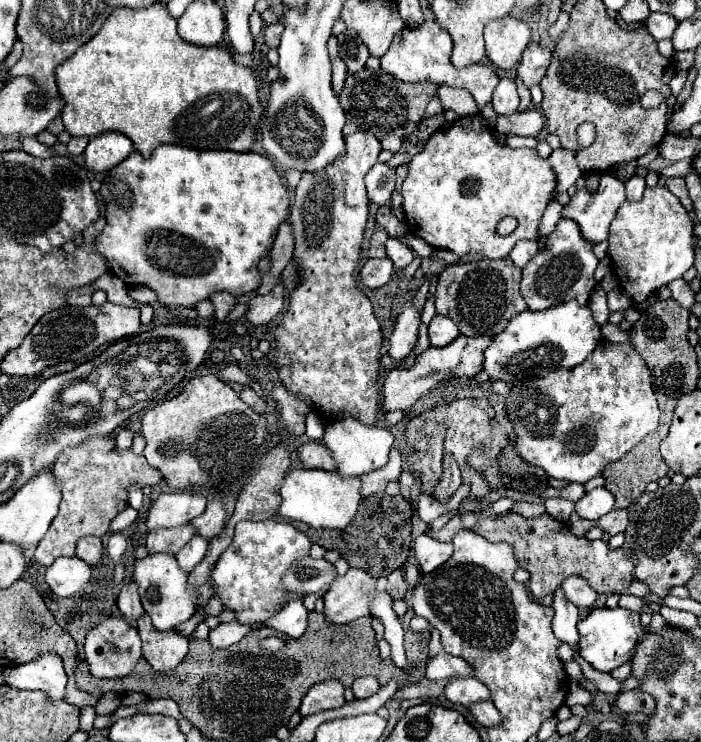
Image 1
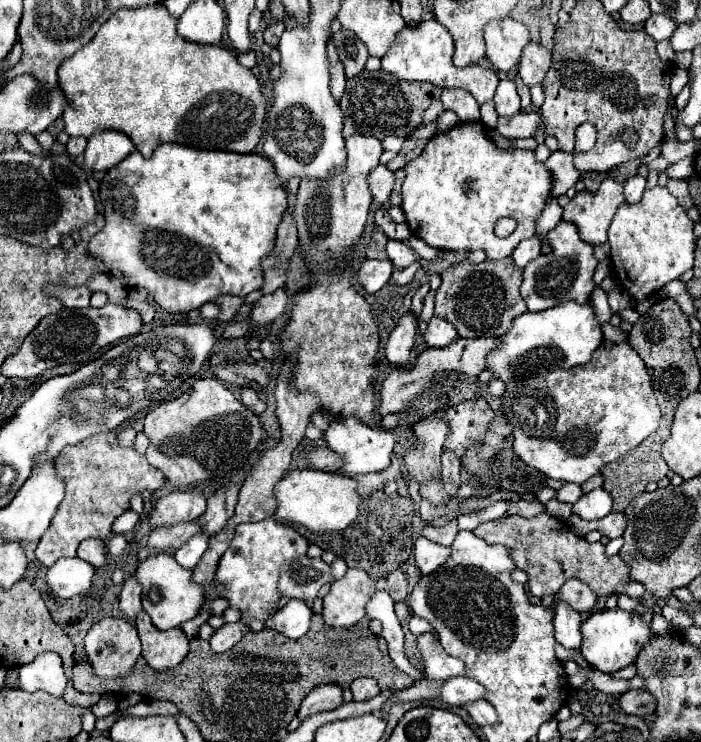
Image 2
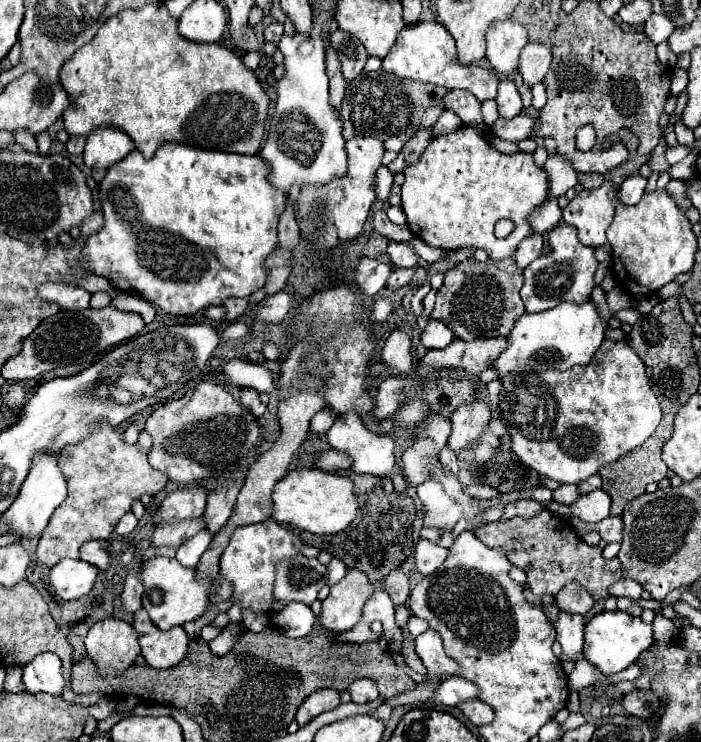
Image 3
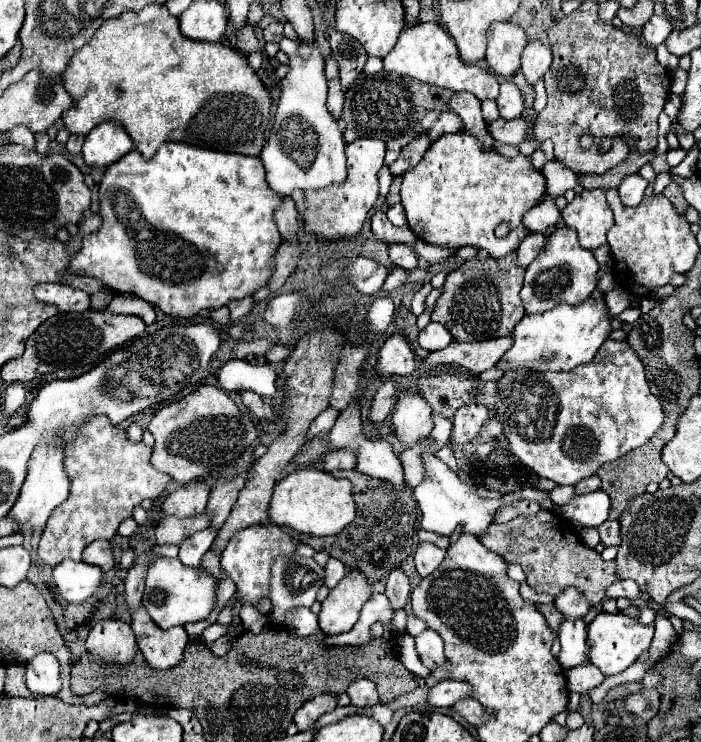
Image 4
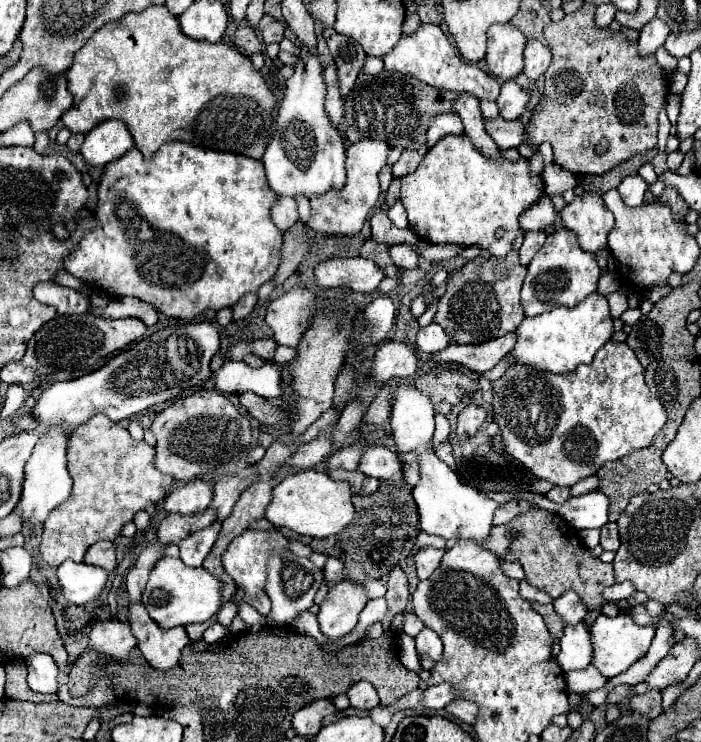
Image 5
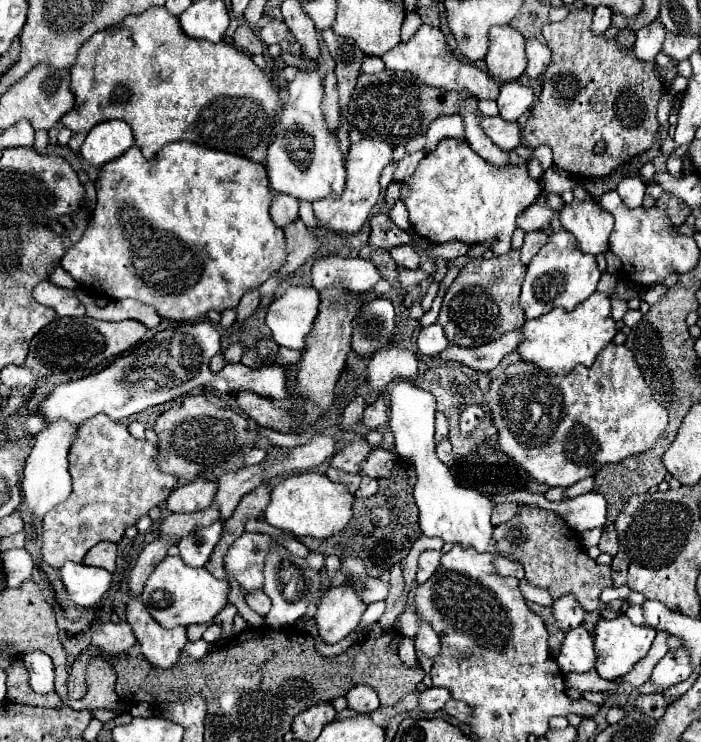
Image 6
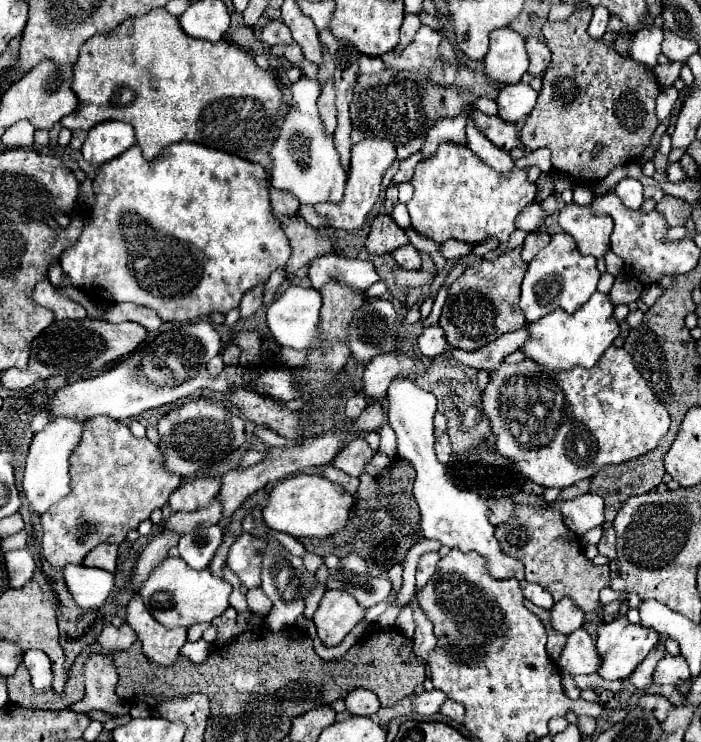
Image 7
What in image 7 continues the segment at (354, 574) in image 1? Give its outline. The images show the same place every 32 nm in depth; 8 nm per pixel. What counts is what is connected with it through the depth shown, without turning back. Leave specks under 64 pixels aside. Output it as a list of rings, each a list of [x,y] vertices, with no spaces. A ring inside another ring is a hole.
[[[326,590],[314,614],[318,638],[326,646],[336,646],[344,636],[364,618],[364,608],[356,604],[356,598],[344,590]]]

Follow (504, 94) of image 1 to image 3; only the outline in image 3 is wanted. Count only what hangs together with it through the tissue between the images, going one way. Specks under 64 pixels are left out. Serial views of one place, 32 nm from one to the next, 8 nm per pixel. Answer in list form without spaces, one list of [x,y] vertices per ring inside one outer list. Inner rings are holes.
[[[502,80],[498,86],[498,94],[496,94],[496,104],[498,104],[498,114],[502,118],[514,118],[516,114],[522,112],[522,100],[520,94],[514,86],[512,80]]]

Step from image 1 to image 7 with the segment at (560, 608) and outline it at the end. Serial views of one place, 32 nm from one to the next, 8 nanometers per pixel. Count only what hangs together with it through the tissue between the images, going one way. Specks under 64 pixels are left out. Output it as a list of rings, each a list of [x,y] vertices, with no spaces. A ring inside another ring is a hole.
[[[578,628],[576,632],[568,634],[566,646],[558,660],[558,666],[560,666],[560,670],[570,672],[570,674],[598,672],[600,656],[596,652],[594,638],[584,628]]]

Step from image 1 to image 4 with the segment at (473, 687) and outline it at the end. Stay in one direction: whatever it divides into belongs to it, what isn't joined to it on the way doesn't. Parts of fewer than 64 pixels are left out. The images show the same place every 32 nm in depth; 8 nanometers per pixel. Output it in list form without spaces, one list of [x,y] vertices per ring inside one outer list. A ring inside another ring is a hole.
[[[442,680],[436,686],[432,686],[428,694],[428,704],[430,706],[452,706],[458,700],[464,700],[470,696],[472,696],[472,688],[468,684],[458,682],[458,680]]]

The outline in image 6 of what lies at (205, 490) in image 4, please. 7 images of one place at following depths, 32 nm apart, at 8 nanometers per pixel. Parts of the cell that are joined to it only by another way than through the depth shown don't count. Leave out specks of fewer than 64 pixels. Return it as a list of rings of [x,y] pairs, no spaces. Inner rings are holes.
[[[194,478],[188,484],[178,486],[166,500],[166,508],[170,512],[198,512],[200,508],[208,508],[214,502],[216,482]]]

